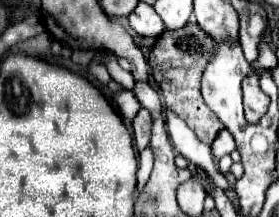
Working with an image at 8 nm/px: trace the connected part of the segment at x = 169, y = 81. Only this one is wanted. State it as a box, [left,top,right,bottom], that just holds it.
[151,24,223,144]

